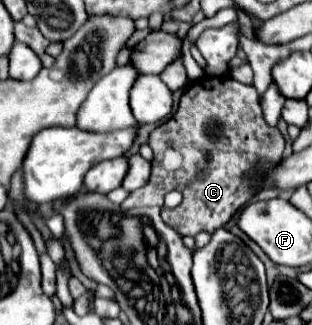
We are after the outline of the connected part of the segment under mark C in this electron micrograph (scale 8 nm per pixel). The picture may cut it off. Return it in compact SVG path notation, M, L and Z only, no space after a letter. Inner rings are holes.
M201 77L199 81L195 81L193 85L189 85L179 101L179 107L175 111L175 115L165 121L163 125L155 127L149 135L147 141L155 153L153 159L153 169L151 169L151 177L149 181L135 189L133 193L129 193L129 197L121 203L121 209L133 209L133 207L147 207L147 205L159 205L161 207L161 219L173 227L177 233L181 235L197 235L201 231L209 231L213 233L215 229L223 227L237 209L241 209L255 193L249 187L247 181L243 181L243 173L249 171L257 161L265 163L265 165L273 165L283 157L283 147L285 147L285 139L279 133L277 127L269 127L267 121L263 119L263 109L261 109L261 95L257 93L255 87L243 85L239 81L235 81L233 77ZM165 139L179 139L179 141L189 141L189 147L185 147L185 163L181 171L175 173L167 173L161 169L159 161L161 161L161 153L167 147ZM169 191L181 191L183 193L183 201L181 205L177 205L175 209L165 207L165 195Z

